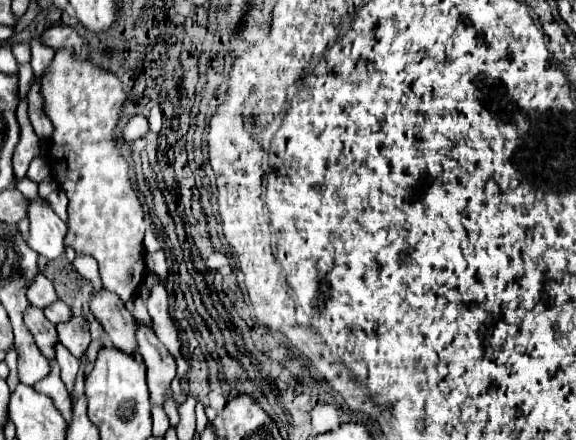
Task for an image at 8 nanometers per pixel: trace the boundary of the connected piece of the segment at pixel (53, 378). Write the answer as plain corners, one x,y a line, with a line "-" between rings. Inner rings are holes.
58,362
50,364
52,368
46,378
42,379
34,385
34,389
38,393
47,393
52,398
55,407
61,412
62,416
70,424
72,420
73,406
67,394
66,387
60,378
60,367

